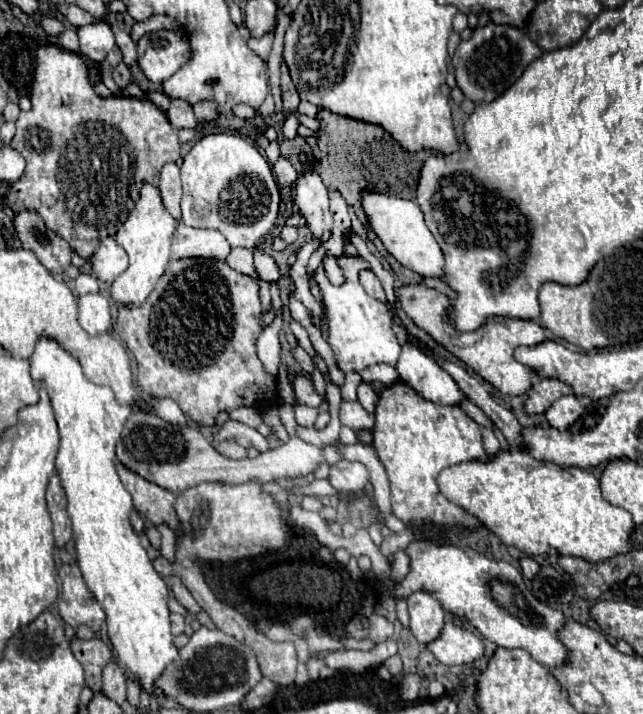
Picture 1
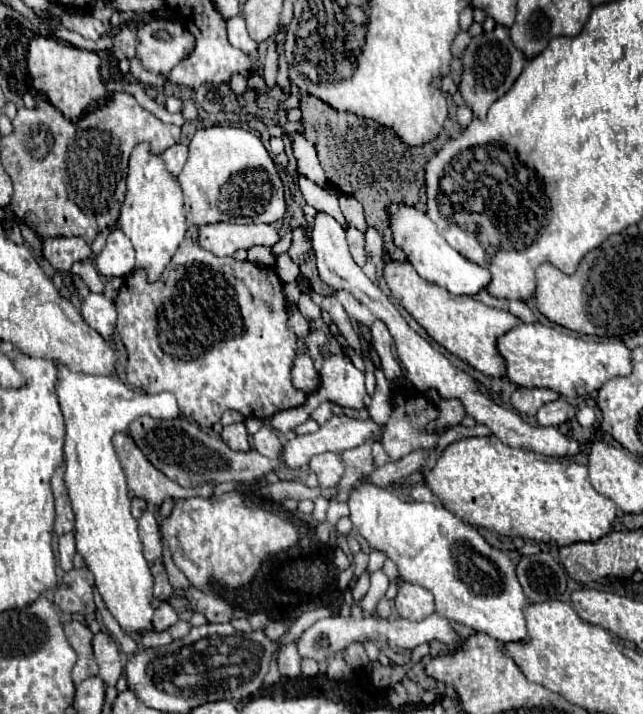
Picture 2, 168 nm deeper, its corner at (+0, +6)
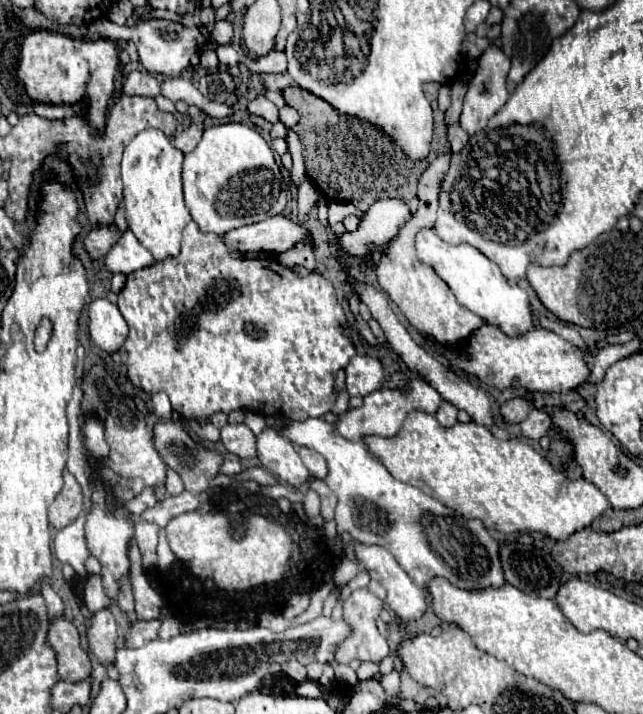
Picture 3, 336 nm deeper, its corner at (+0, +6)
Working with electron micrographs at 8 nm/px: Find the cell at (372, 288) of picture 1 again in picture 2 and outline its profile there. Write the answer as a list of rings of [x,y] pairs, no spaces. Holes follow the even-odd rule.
[[[348,226],[346,228],[346,240],[350,244],[350,254],[352,254],[354,262],[358,266],[362,266],[366,262],[366,256],[364,256],[364,232],[360,232],[358,228]]]

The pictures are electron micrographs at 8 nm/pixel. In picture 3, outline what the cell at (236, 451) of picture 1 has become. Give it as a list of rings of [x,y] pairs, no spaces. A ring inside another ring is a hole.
[[[226,424],[222,428],[222,444],[238,458],[256,456],[256,436],[246,424]]]

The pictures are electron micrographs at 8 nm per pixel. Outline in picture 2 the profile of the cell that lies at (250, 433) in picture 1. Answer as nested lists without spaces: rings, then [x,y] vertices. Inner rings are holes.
[[[262,426],[254,440],[256,440],[256,448],[258,448],[260,454],[264,454],[268,458],[280,458],[282,442],[280,442],[280,438],[276,436],[276,432],[272,428]]]

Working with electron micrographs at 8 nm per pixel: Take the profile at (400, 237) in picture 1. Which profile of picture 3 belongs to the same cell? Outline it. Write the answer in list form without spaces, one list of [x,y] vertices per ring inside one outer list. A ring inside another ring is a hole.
[[[422,228],[416,234],[416,256],[422,264],[434,268],[434,272],[450,286],[450,290],[462,306],[484,318],[488,324],[498,326],[504,334],[516,336],[534,328],[528,294],[516,282],[506,280],[500,268],[494,262],[490,262],[484,254],[480,254],[476,248],[468,244],[446,244],[438,238],[438,234],[432,228]]]

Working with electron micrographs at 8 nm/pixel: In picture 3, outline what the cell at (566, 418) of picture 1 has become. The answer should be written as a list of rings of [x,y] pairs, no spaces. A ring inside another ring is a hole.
[[[534,408],[530,412],[530,416],[520,426],[522,426],[522,434],[526,438],[540,440],[542,436],[548,434],[548,430],[552,426],[552,414],[546,412],[546,410],[542,410],[542,408]]]

